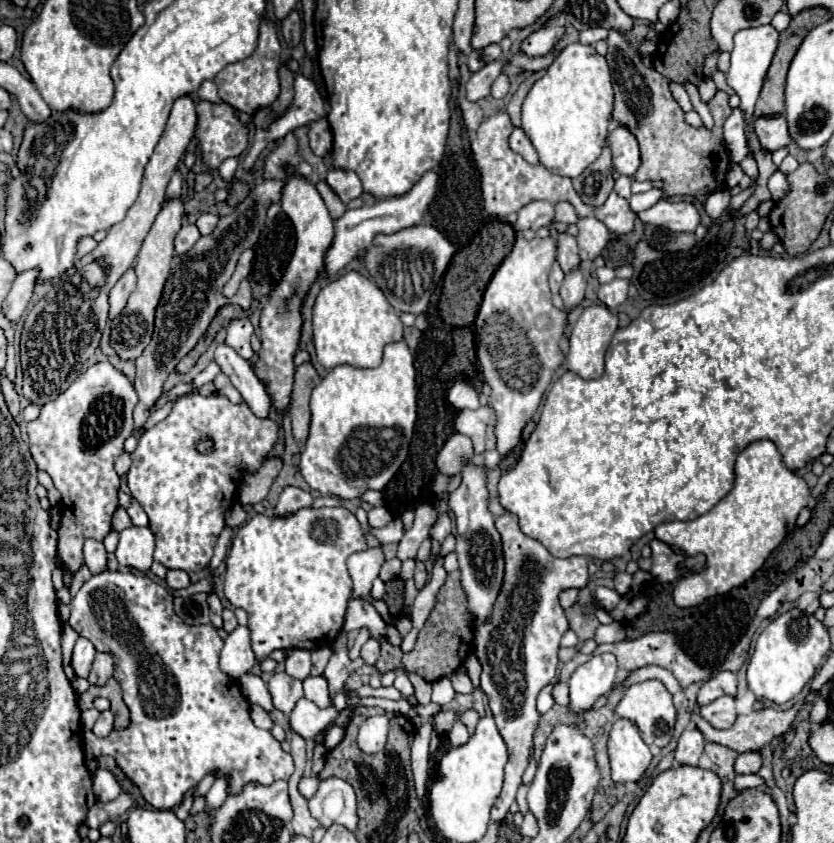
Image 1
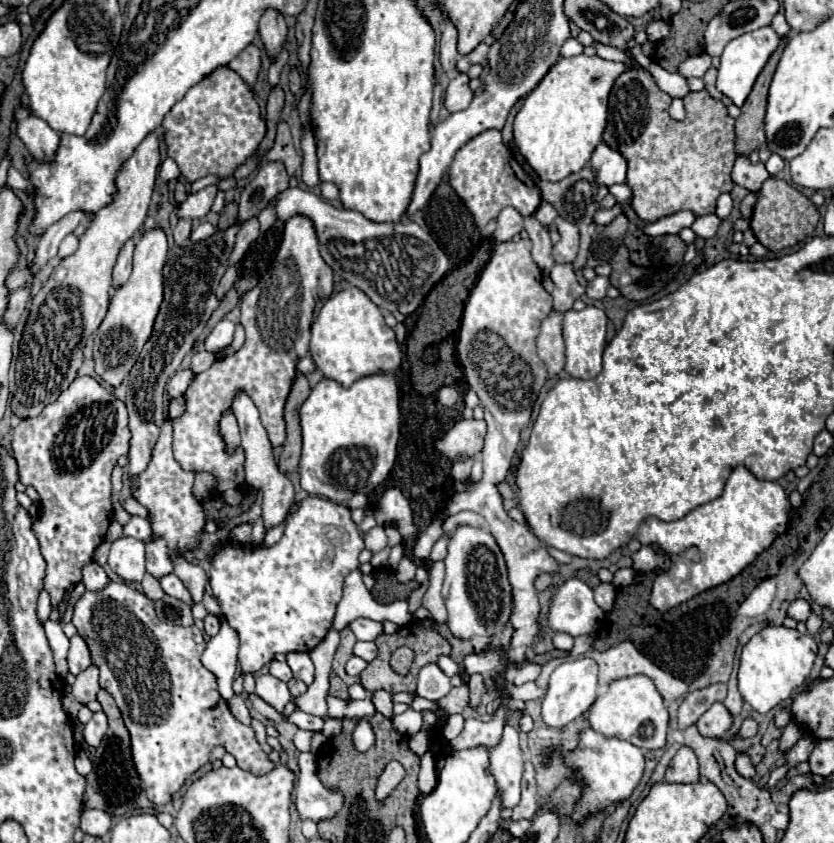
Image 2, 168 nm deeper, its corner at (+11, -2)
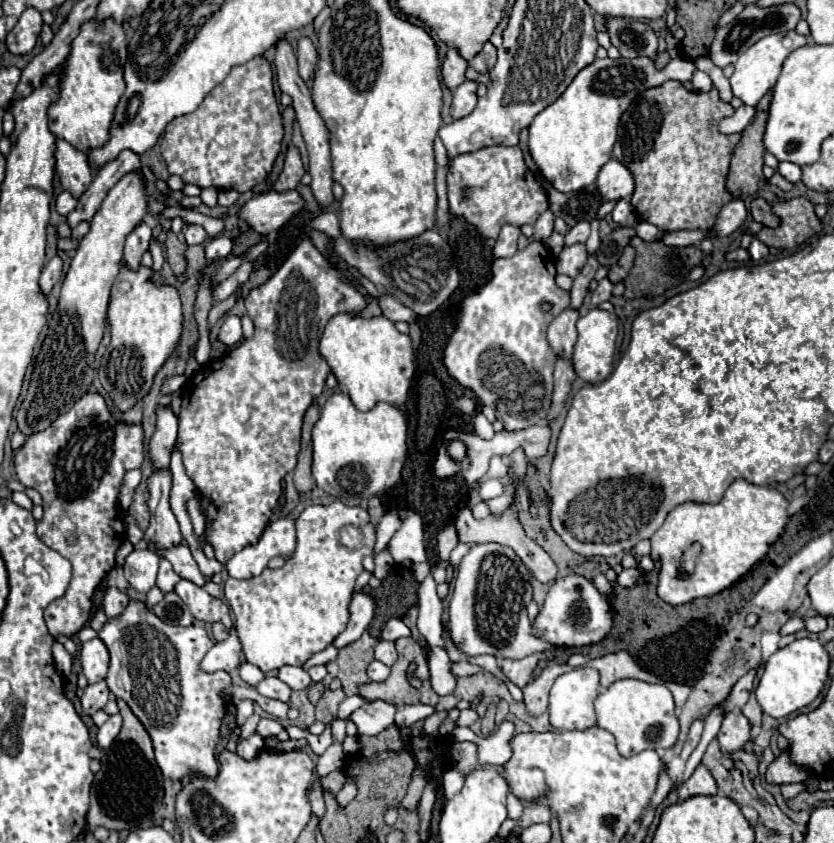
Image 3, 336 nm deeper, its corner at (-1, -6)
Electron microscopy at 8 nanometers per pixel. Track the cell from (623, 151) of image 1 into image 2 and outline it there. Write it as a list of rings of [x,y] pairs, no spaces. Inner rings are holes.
[[[599,143],[591,157],[591,169],[595,171],[595,181],[599,185],[611,187],[615,183],[625,183],[627,163],[619,151],[613,151],[609,145]]]

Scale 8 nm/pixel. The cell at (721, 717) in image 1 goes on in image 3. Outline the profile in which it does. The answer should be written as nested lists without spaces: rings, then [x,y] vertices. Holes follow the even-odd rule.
[[[725,713],[721,729],[717,733],[717,741],[723,753],[733,753],[745,747],[745,743],[751,739],[751,725],[745,715]]]

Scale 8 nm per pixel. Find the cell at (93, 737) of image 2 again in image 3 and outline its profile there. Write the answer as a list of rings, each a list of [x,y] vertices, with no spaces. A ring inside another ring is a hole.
[[[115,713],[115,715],[111,715],[111,717],[107,719],[107,723],[103,723],[103,725],[99,727],[99,733],[97,733],[97,743],[99,743],[99,747],[101,747],[101,749],[107,749],[107,747],[115,741],[115,737],[119,735],[119,731],[121,731],[121,715]]]

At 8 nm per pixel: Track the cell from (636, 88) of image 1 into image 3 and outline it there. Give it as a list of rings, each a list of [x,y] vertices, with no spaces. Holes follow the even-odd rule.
[[[679,81],[651,87],[629,105],[621,117],[613,157],[635,177],[631,205],[641,219],[663,231],[711,229],[715,225],[721,207],[733,199],[725,181],[733,149],[741,139],[739,133],[725,135],[719,131],[719,121],[729,115],[733,115],[733,107],[719,99],[717,89],[701,99],[699,93],[687,91]]]

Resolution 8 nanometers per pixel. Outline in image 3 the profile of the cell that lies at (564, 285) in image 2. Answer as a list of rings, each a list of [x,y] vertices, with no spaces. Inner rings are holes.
[[[567,307],[549,325],[547,339],[557,355],[565,355],[565,357],[573,355],[573,345],[577,341],[577,329],[575,329],[577,319],[579,319],[579,311],[573,307]]]

